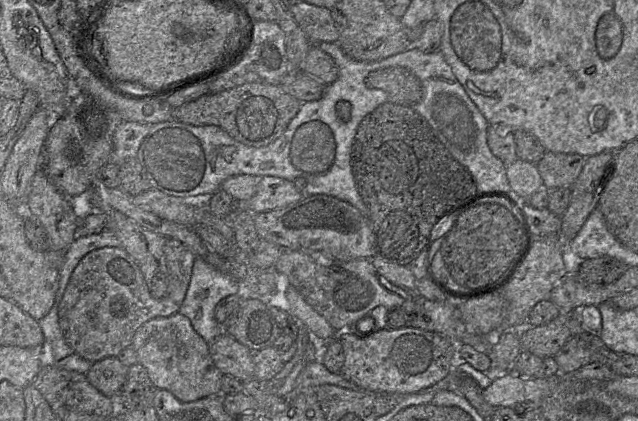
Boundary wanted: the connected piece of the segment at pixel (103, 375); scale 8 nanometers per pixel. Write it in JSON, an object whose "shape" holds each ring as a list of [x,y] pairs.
{"shape":[[[106,357],[93,362],[86,377],[102,394],[117,399],[126,381],[128,369],[117,357]]]}

